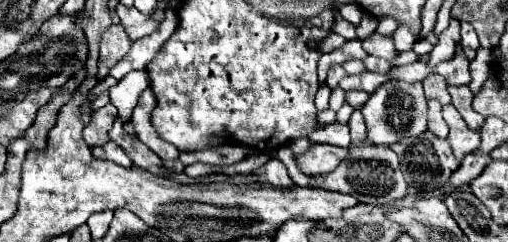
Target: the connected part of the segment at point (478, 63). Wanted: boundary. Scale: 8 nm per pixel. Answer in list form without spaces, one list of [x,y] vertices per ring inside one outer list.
[[[477,49],[477,57],[471,61],[471,77],[473,81],[469,83],[471,91],[477,95],[479,89],[483,89],[483,83],[491,75],[491,51],[489,49]]]

